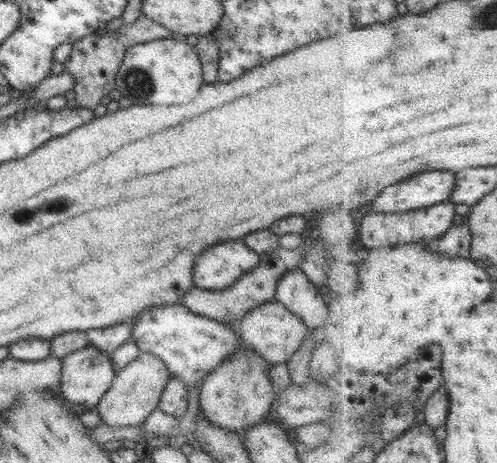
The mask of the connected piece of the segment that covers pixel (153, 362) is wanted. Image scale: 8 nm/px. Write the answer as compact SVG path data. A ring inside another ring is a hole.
M140 352L135 360L116 371L111 386L93 408L101 417L101 424L113 427L141 425L156 409L166 382L171 377L169 374L163 361L151 353Z

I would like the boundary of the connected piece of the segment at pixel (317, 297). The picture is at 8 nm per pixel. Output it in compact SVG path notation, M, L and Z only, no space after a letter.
M299 268L287 270L285 274L281 275L281 278L279 278L276 284L274 300L283 304L283 306L295 314L307 328L311 328L317 331L317 333L318 328L325 324L327 316L327 299L328 295L314 284L311 284Z

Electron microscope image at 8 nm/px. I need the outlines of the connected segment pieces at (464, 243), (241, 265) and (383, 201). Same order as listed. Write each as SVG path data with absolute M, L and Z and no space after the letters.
M465 216L466 222L453 225L447 234L441 238L431 239L424 242L427 251L434 251L435 254L446 255L451 258L472 258L472 232L469 226L470 216Z
M231 240L231 242L211 246L209 250L201 252L199 258L195 260L195 266L193 266L194 287L211 292L225 290L232 286L241 275L254 269L257 263L259 263L259 255L247 248L241 240Z
M433 170L425 174L417 174L413 178L406 178L401 184L387 188L373 204L373 212L409 212L429 208L449 201L455 192L458 178L457 173L449 170Z

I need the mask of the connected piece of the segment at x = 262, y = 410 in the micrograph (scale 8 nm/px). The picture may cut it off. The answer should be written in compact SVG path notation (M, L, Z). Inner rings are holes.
M250 347L237 348L229 358L203 376L198 397L200 414L213 426L235 433L243 433L249 426L264 420L275 400L269 380L270 365Z

